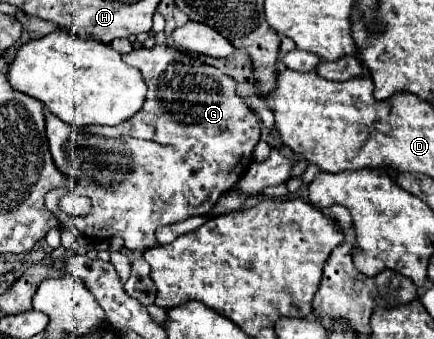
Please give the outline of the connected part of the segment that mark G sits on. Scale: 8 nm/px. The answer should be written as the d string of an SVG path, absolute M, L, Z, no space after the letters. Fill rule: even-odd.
M156 45L152 49L134 49L126 55L122 55L122 61L134 69L138 69L148 85L148 95L144 101L144 107L140 109L142 121L148 121L148 133L176 133L174 141L172 137L164 137L164 141L142 139L134 137L134 119L120 123L118 127L100 127L100 125L88 125L88 127L72 127L64 121L58 121L46 107L46 136L50 143L50 153L54 157L56 167L66 173L74 183L76 191L80 195L86 195L90 199L90 213L86 217L68 217L58 207L58 195L48 193L46 195L46 207L58 217L60 223L76 227L80 233L92 237L92 239L110 239L110 237L122 237L124 247L130 251L146 251L154 247L156 241L156 229L162 225L172 225L196 215L206 215L214 207L214 203L228 193L242 173L248 169L254 145L260 139L260 125L254 111L246 105L242 97L236 95L236 81L222 73L220 69L206 65L188 53L182 53L168 45ZM100 163L122 163L120 169L100 167Z

